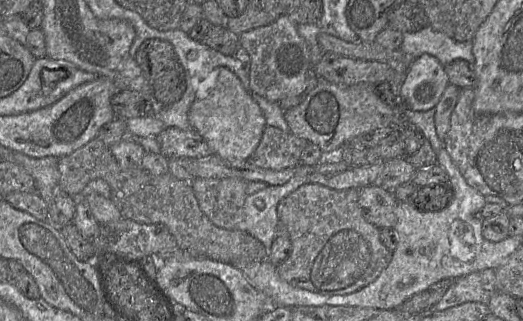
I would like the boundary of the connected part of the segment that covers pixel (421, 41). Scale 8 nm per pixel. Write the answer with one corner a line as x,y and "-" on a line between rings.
430,25
416,32
403,33
401,50
412,58
429,54
445,67
454,60
465,60
474,66
472,41
456,41

